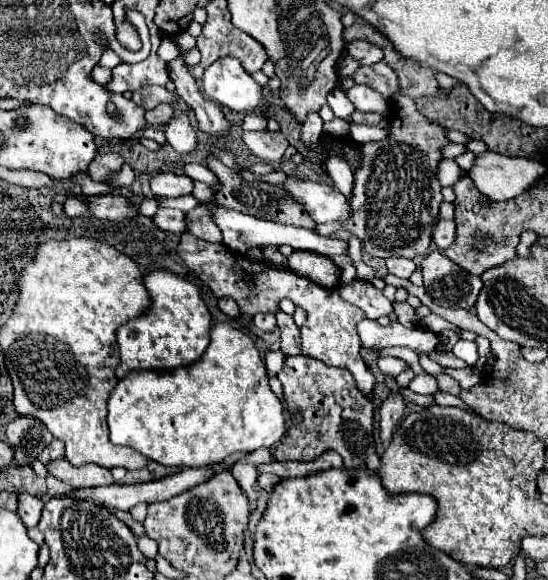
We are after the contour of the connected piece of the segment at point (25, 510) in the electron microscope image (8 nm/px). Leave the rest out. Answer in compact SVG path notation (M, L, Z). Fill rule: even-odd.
M28 493L18 495L18 511L16 513L20 515L20 519L24 521L26 527L36 527L38 525L42 507L44 507L44 503L38 497L28 495Z

